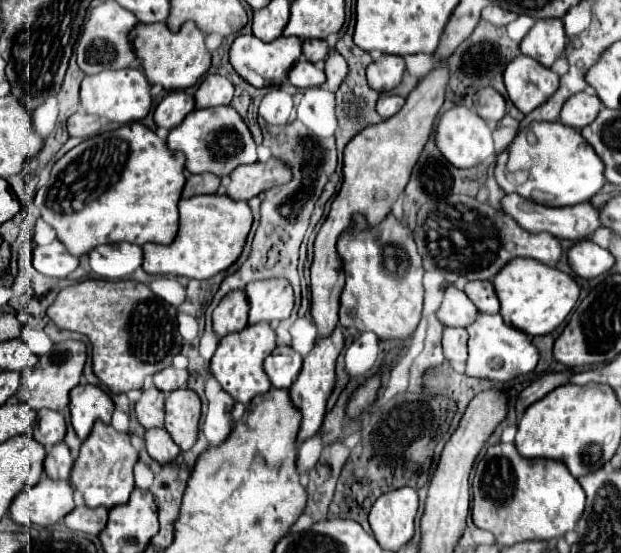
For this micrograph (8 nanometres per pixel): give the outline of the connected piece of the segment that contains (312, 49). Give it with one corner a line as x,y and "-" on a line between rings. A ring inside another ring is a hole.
304,40
304,44
302,44
304,58
314,64
320,60
326,60
328,52
330,52
330,48
328,48
326,40

